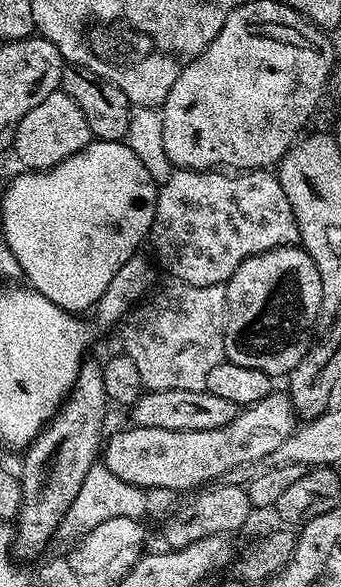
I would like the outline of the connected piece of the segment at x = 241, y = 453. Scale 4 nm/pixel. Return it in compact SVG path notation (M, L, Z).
M271 398L243 407L237 418L216 430L173 432L126 426L123 432L118 432L111 440L109 437L105 441L104 463L125 484L143 490L167 487L177 494L183 494L189 488L196 490L224 478L228 470L232 470L232 466L259 460L264 458L264 454L272 454L272 450L276 450L276 446L284 442L288 434L286 423L289 420L292 420L289 399L282 398L282 401L278 401L277 398Z

